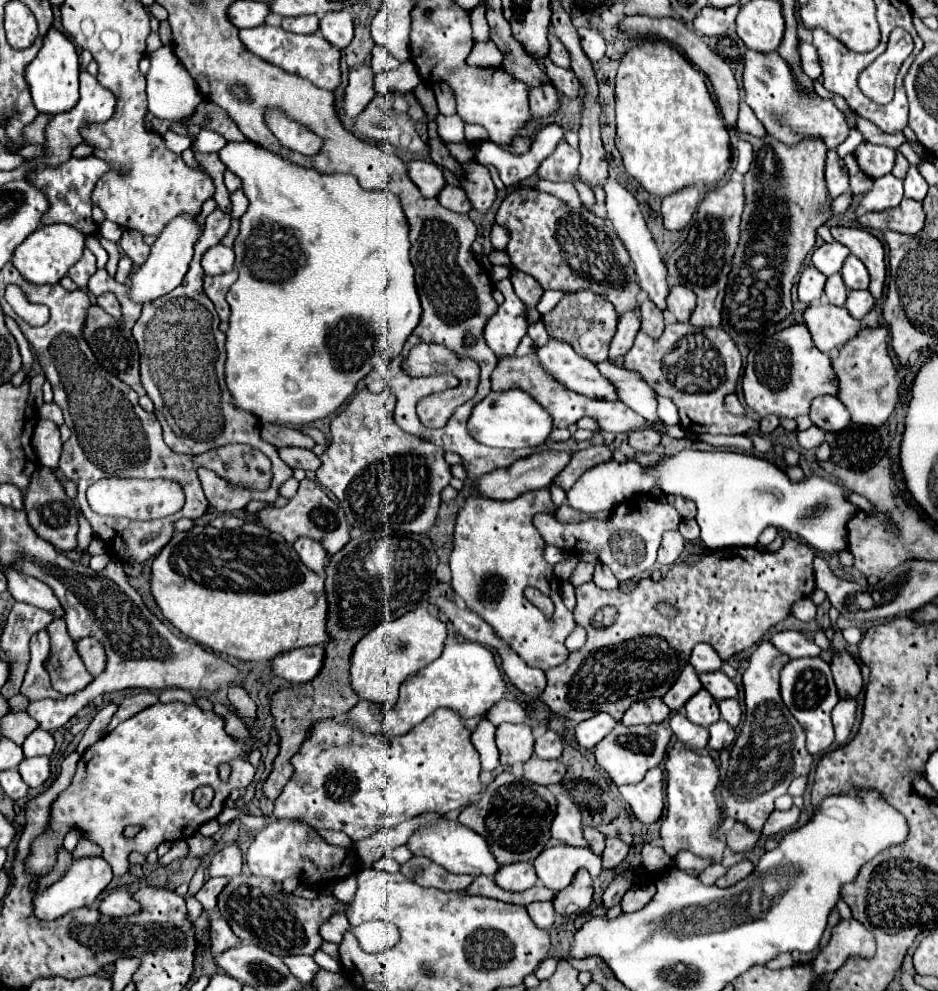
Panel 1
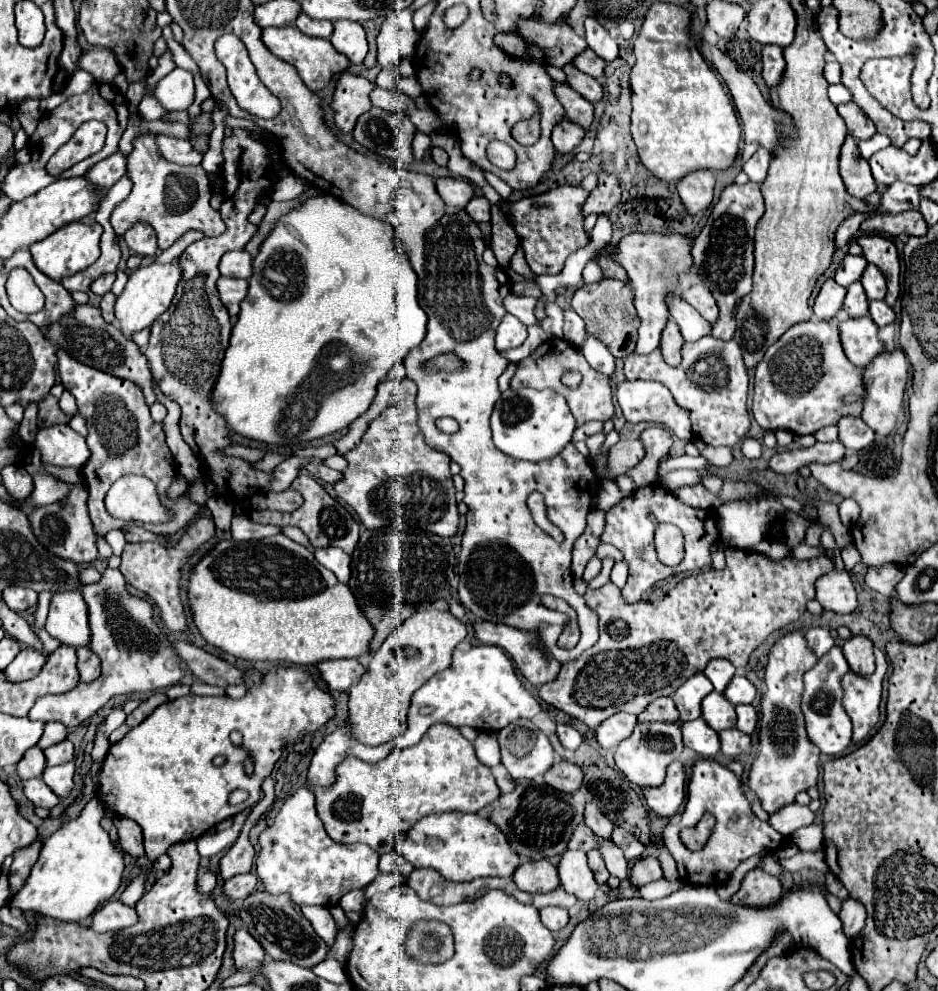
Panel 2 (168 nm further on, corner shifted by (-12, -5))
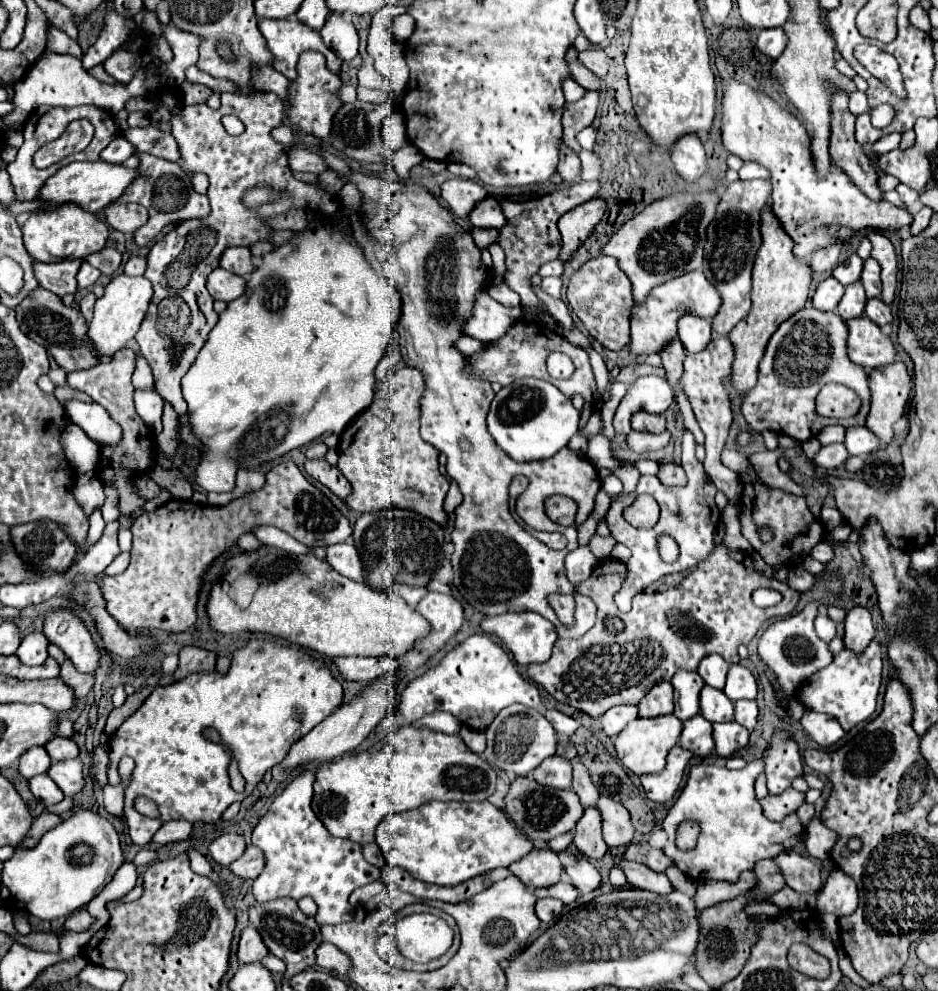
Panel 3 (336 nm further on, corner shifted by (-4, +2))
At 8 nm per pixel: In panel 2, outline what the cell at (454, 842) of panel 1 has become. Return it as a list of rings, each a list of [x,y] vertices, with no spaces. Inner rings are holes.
[[[437,813],[423,817],[405,837],[399,837],[397,851],[415,867],[437,869],[449,881],[471,881],[477,877],[509,879],[519,865],[519,857],[509,849],[507,837],[489,819],[475,813]]]

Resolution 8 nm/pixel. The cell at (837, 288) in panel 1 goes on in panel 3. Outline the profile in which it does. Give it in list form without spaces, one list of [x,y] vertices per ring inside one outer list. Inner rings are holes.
[[[855,282],[855,284],[845,288],[845,296],[841,298],[837,312],[843,320],[859,318],[865,312],[865,302],[867,302],[867,296],[865,296],[865,290],[863,290],[863,284]]]

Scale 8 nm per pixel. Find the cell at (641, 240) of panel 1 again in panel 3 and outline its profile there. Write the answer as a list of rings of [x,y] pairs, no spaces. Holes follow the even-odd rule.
[[[685,314],[679,318],[679,340],[687,352],[701,352],[711,342],[711,322]]]

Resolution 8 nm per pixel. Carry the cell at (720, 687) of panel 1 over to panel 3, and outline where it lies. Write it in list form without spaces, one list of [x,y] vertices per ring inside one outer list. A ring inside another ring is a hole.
[[[733,664],[729,668],[727,674],[727,686],[723,690],[733,702],[737,700],[753,700],[757,696],[757,682],[753,678],[753,674],[741,666],[741,664]]]

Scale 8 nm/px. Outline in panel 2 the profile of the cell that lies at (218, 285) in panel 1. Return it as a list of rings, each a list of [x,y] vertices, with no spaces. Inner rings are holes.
[[[219,277],[217,281],[217,291],[227,307],[229,315],[235,317],[239,313],[239,303],[247,295],[247,279],[229,279],[229,277]]]

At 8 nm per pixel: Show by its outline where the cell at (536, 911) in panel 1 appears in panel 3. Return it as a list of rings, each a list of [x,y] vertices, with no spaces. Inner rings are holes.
[[[543,898],[543,900],[537,900],[537,918],[545,924],[551,924],[561,912],[563,912],[563,902],[561,900],[555,900],[555,898]]]

